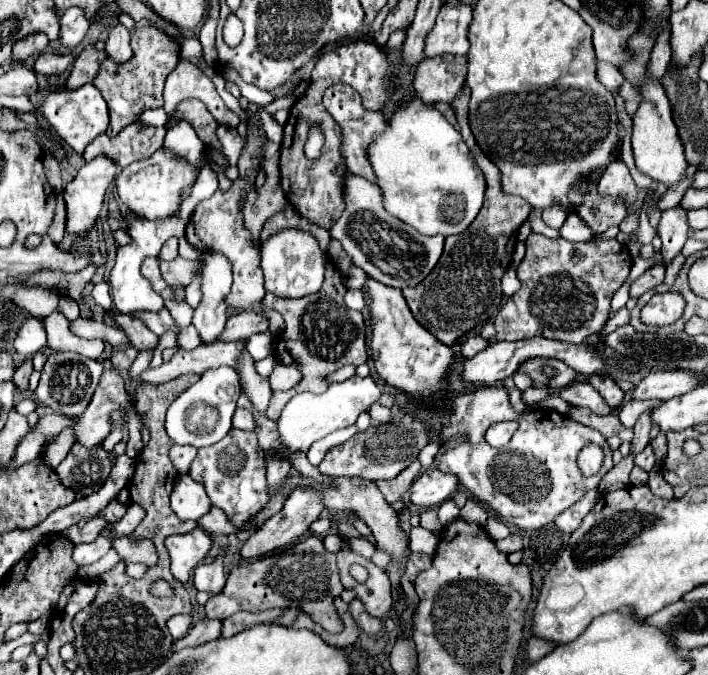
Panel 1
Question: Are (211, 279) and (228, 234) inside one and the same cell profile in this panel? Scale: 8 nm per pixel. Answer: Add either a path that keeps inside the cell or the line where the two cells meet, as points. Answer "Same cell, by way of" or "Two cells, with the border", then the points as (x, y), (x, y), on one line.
Two cells, with the border (203, 253), (217, 250), (224, 254), (224, 256), (227, 256), (228, 260), (232, 263), (233, 284), (228, 297), (225, 299), (227, 309)

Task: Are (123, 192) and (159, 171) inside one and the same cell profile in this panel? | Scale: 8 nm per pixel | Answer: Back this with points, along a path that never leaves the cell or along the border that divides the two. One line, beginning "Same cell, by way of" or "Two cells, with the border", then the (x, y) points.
Same cell, by way of (142, 186)

